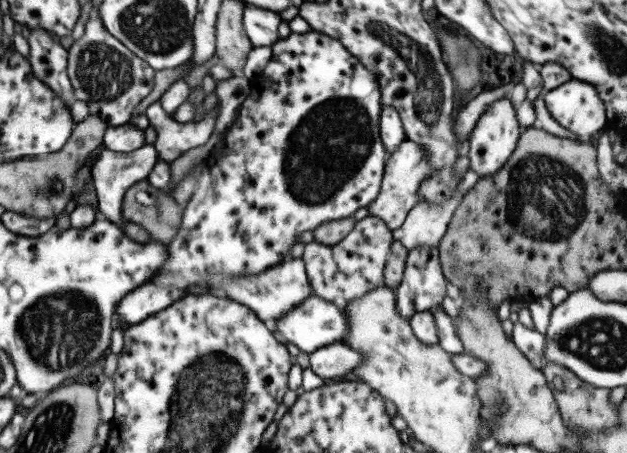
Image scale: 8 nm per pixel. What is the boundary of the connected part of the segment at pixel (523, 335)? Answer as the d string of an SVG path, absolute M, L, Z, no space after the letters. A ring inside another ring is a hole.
M520 322L514 323L511 330L511 341L528 360L530 366L540 370L544 361L544 349L546 349L546 335L536 330L524 328Z

